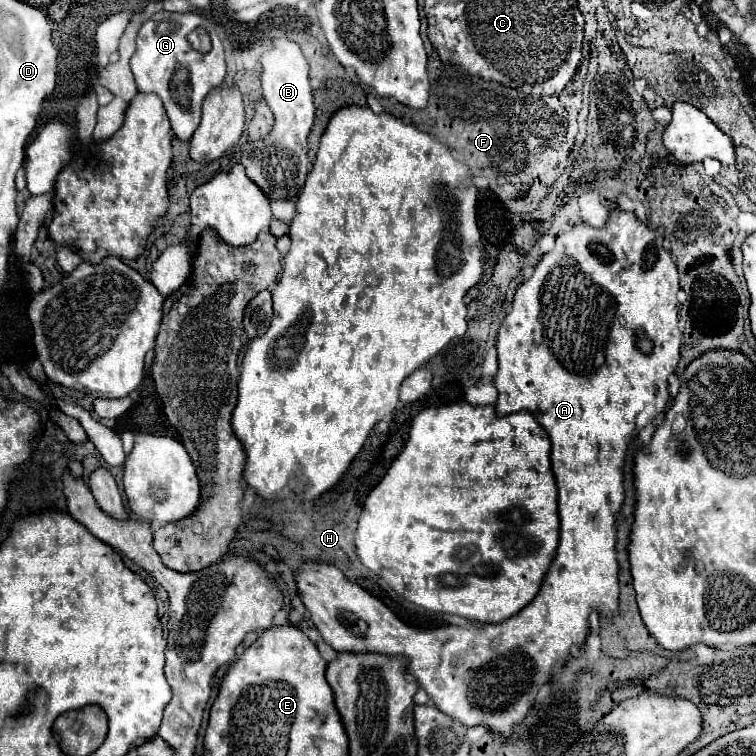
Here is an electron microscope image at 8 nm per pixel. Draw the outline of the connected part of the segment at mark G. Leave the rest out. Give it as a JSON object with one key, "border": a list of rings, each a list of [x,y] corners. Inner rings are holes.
{"border":[[[160,12],[154,14],[138,32],[136,40],[136,54],[130,60],[130,68],[134,72],[136,84],[140,92],[154,92],[162,98],[166,114],[172,124],[172,132],[180,140],[192,138],[194,130],[200,124],[200,108],[202,100],[208,94],[212,86],[218,86],[224,82],[226,64],[224,64],[224,46],[212,26],[212,22],[202,14],[172,14],[172,12]],[[194,28],[206,28],[212,36],[212,50],[202,54],[190,46],[186,36]],[[208,62],[208,66],[206,66]],[[186,70],[186,80],[184,72]]]}

